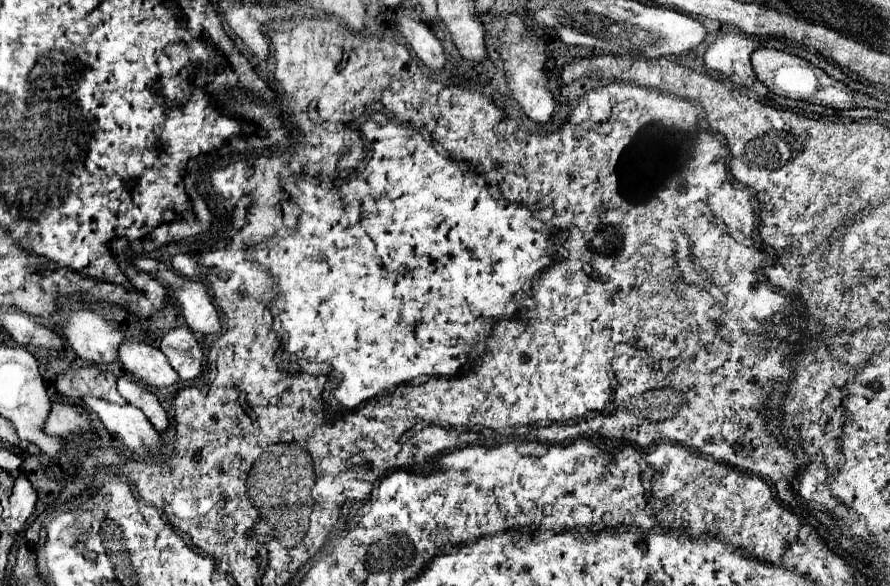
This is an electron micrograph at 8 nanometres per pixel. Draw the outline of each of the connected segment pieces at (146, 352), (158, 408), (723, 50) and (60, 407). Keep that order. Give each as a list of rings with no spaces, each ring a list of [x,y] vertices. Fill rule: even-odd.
[[[124,339],[120,347],[120,363],[128,373],[138,377],[138,381],[150,387],[162,389],[180,381],[178,373],[172,369],[166,355],[148,343]]]
[[[122,375],[118,377],[118,393],[130,403],[130,405],[136,405],[138,409],[142,409],[142,413],[152,421],[152,425],[162,433],[168,429],[170,425],[170,419],[168,419],[168,413],[164,411],[164,407],[160,405],[158,397],[148,391],[142,383],[138,381],[132,381],[128,375]]]
[[[722,33],[704,55],[706,67],[732,79],[734,71],[750,71],[750,53],[760,45],[760,39],[742,33]]]
[[[64,403],[52,405],[52,411],[44,425],[44,431],[48,431],[48,435],[58,435],[58,437],[82,435],[88,429],[90,429],[88,411],[84,407],[64,405]]]

